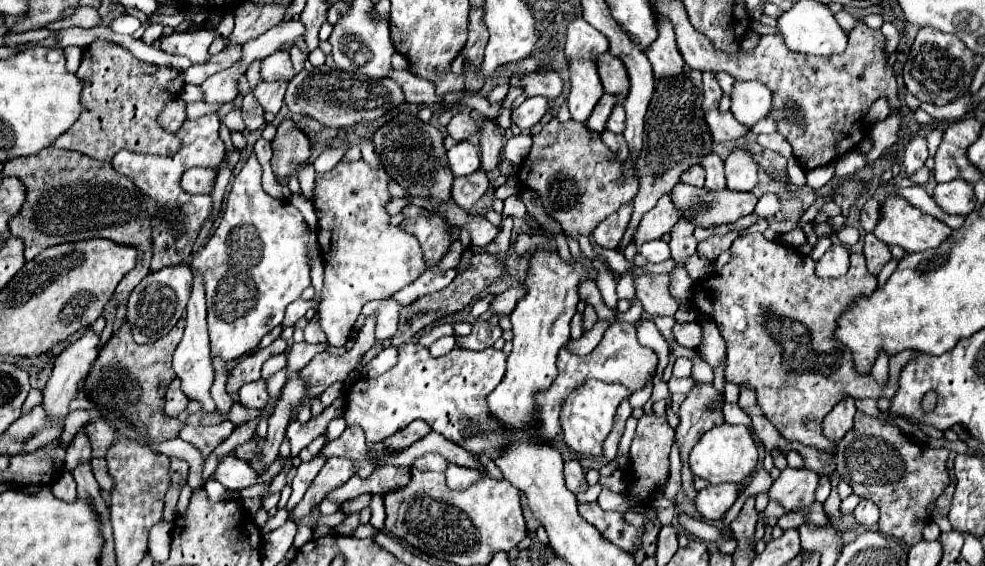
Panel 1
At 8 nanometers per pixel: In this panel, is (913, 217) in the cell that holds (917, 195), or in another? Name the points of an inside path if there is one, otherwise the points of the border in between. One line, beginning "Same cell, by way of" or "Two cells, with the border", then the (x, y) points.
Two cells, with the border (895, 192), (908, 199), (912, 205), (921, 209), (924, 213), (936, 217), (942, 223), (946, 223), (953, 230)

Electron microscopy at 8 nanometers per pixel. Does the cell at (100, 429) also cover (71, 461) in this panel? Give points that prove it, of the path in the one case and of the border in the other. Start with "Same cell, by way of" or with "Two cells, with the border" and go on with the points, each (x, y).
Two cells, with the border (85, 427), (86, 431), (88, 432), (88, 437), (90, 438), (92, 448), (91, 454), (93, 458)

